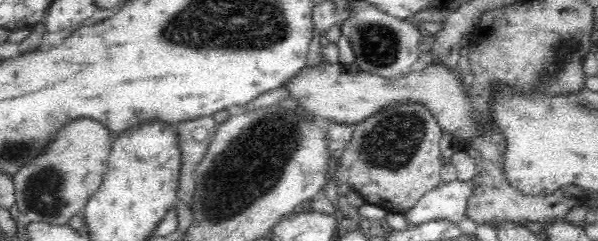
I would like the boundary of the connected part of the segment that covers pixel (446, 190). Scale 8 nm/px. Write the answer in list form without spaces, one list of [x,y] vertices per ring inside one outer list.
[[[459,179],[443,182],[426,192],[408,211],[409,219],[420,225],[429,221],[446,220],[450,224],[460,223],[462,211],[475,190],[475,179]]]

